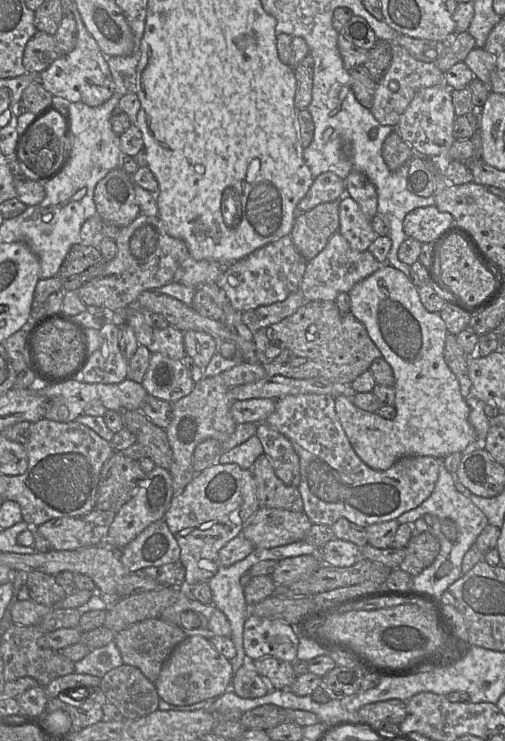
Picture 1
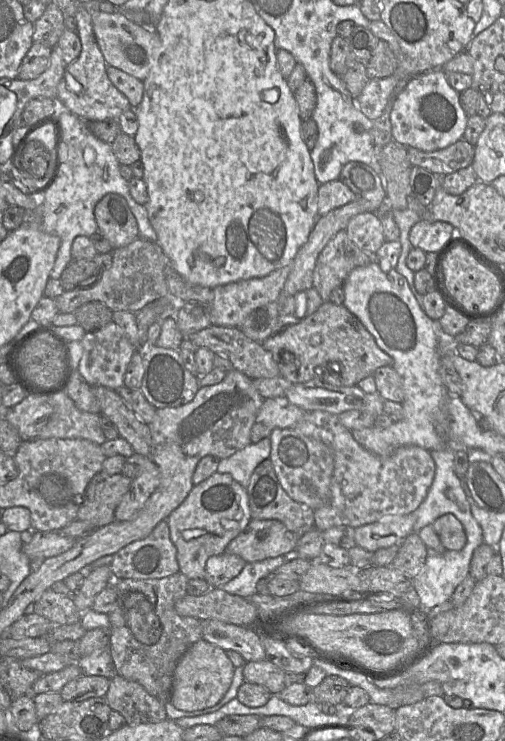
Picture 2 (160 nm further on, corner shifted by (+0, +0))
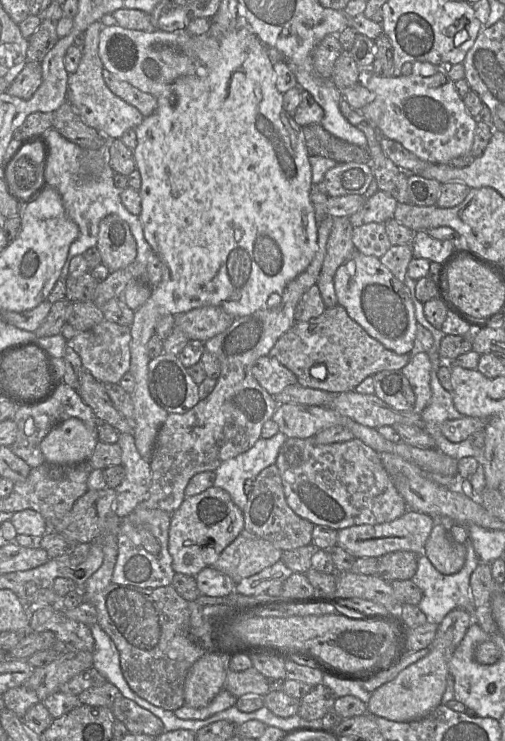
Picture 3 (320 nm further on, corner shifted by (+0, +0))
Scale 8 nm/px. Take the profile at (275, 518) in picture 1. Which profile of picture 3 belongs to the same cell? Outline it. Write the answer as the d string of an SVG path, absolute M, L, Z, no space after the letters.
M243 532L212 565L236 584L281 561L283 552L267 540Z

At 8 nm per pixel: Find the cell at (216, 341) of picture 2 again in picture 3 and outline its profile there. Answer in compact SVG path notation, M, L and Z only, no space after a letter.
M273 357L258 358L252 365L251 372L259 385L271 396L280 393L287 386L297 384L295 374Z

